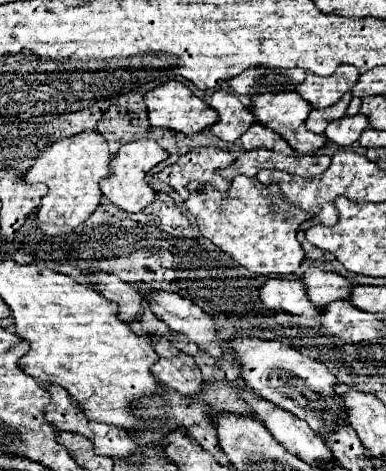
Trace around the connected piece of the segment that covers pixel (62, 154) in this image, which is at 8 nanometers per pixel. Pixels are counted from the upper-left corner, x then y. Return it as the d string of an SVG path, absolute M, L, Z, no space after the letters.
M83 131L79 135L53 143L25 173L27 183L45 183L49 193L43 197L43 205L37 211L39 229L47 235L63 235L81 225L101 203L99 181L111 173L113 155L107 141L97 131Z

